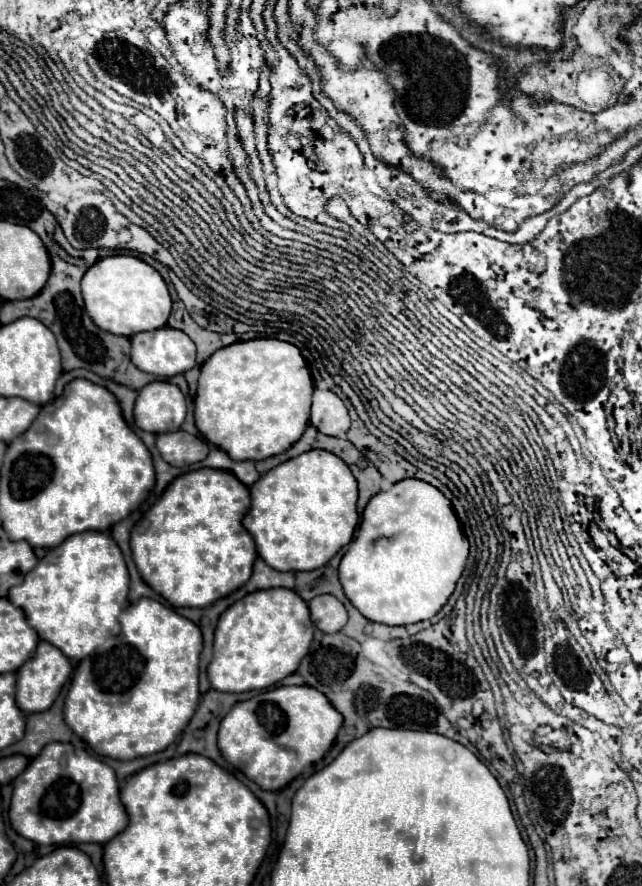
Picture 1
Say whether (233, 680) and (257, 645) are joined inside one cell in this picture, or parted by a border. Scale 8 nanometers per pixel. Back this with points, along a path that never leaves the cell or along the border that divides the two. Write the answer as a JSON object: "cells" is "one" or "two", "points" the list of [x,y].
{"cells":"one","points":[[242,685]]}

